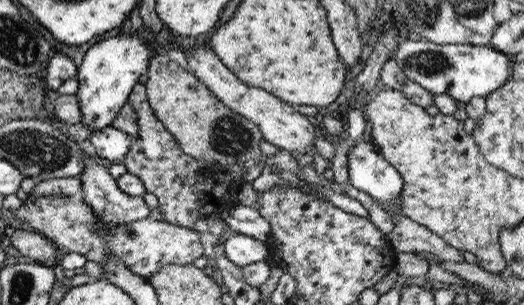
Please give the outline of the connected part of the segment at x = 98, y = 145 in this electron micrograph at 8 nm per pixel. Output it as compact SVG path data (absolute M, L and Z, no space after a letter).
M111 126L94 130L89 140L96 156L113 163L123 160L131 143L128 134Z

